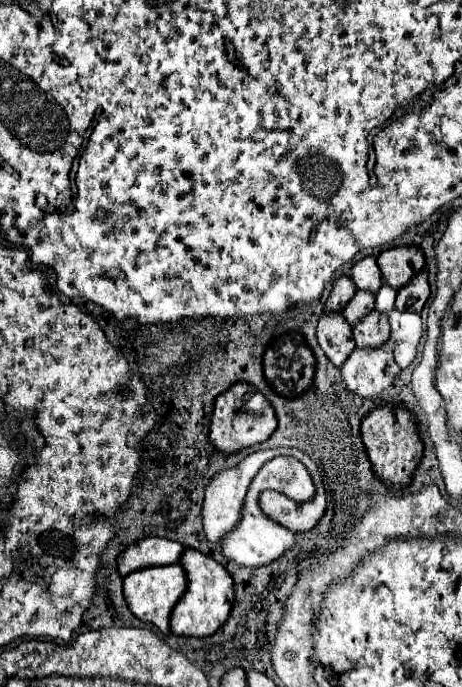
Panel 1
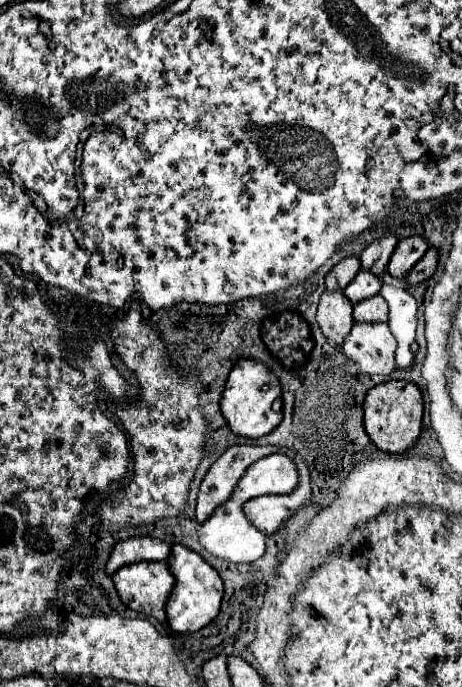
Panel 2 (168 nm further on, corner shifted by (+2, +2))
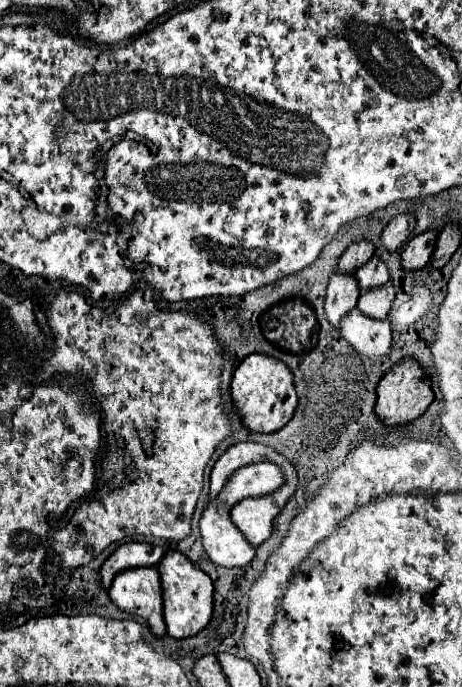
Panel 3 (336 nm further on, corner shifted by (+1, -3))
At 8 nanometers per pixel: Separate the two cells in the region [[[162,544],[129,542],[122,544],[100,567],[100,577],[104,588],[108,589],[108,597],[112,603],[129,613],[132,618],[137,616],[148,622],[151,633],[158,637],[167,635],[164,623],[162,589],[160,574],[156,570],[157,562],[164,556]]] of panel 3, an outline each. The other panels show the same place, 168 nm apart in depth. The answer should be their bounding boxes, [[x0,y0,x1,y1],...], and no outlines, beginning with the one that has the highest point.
[[100,542,164,589],[108,567,167,635]]

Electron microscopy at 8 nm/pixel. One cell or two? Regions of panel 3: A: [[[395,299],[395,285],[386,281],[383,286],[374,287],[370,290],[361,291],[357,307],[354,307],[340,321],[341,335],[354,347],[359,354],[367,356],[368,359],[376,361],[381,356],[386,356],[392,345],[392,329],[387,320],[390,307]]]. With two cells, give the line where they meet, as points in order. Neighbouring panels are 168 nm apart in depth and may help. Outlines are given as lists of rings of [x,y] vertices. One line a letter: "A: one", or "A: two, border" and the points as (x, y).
A: two, border (357, 306), (370, 317), (386, 319)

